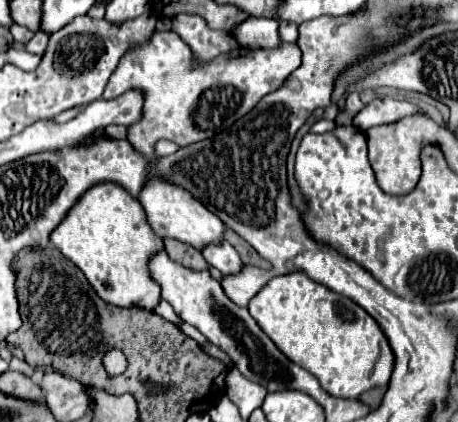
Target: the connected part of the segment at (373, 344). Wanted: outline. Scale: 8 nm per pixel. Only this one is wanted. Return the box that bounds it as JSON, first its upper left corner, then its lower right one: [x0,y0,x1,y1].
[249,273,393,399]

